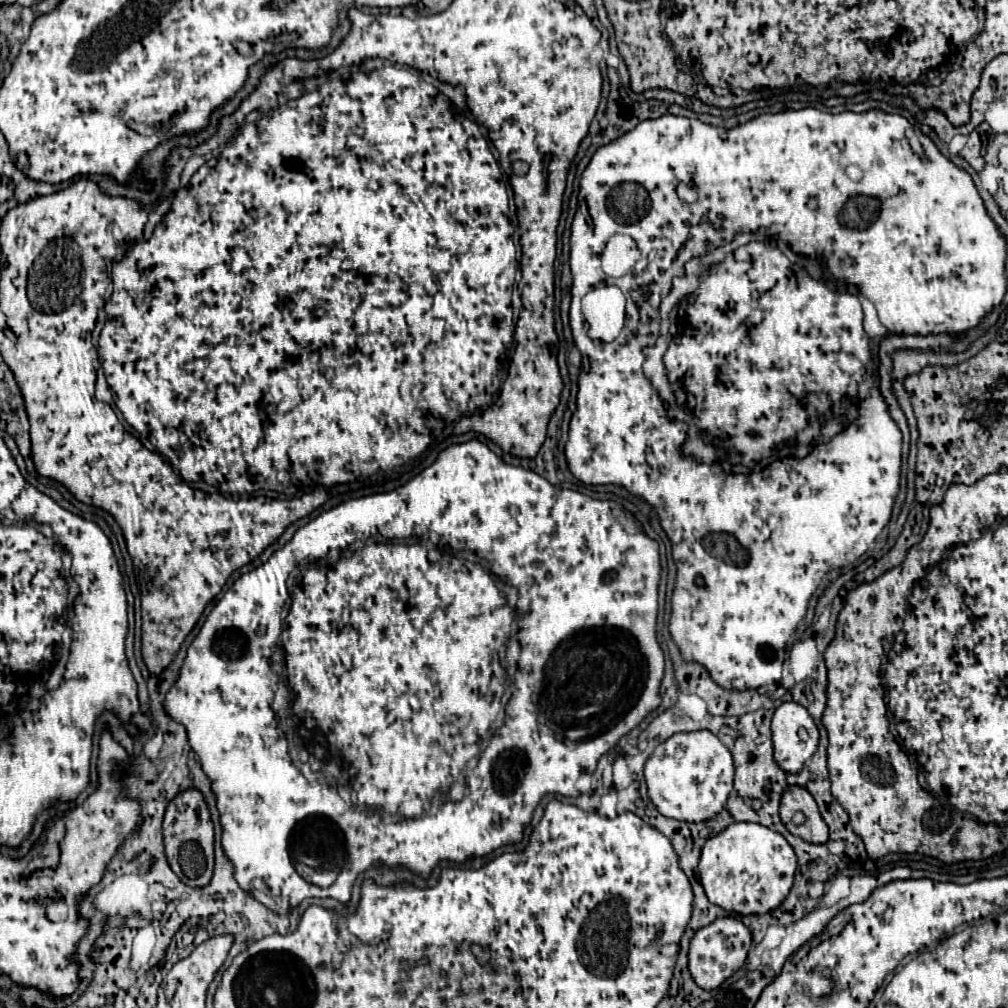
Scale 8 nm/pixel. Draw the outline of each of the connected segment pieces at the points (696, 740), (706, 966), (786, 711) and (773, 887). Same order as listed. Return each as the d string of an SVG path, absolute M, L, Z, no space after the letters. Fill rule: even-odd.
M709 731L677 733L661 743L645 763L645 781L657 811L687 823L703 823L717 817L727 805L733 777L735 767L729 749Z
M723 917L713 921L711 925L699 929L690 942L688 969L693 975L693 981L705 991L717 989L723 981L727 981L733 973L737 973L745 965L749 949L751 949L751 933L737 917Z
M787 701L775 711L771 731L775 761L787 773L797 773L797 769L801 769L805 761L815 753L819 743L819 731L813 723L813 717L803 705L795 701ZM799 727L805 727L809 731L807 741L799 737Z
M733 823L729 829L707 839L699 861L701 885L709 901L741 917L775 911L789 895L795 869L797 857L785 837L757 823Z

